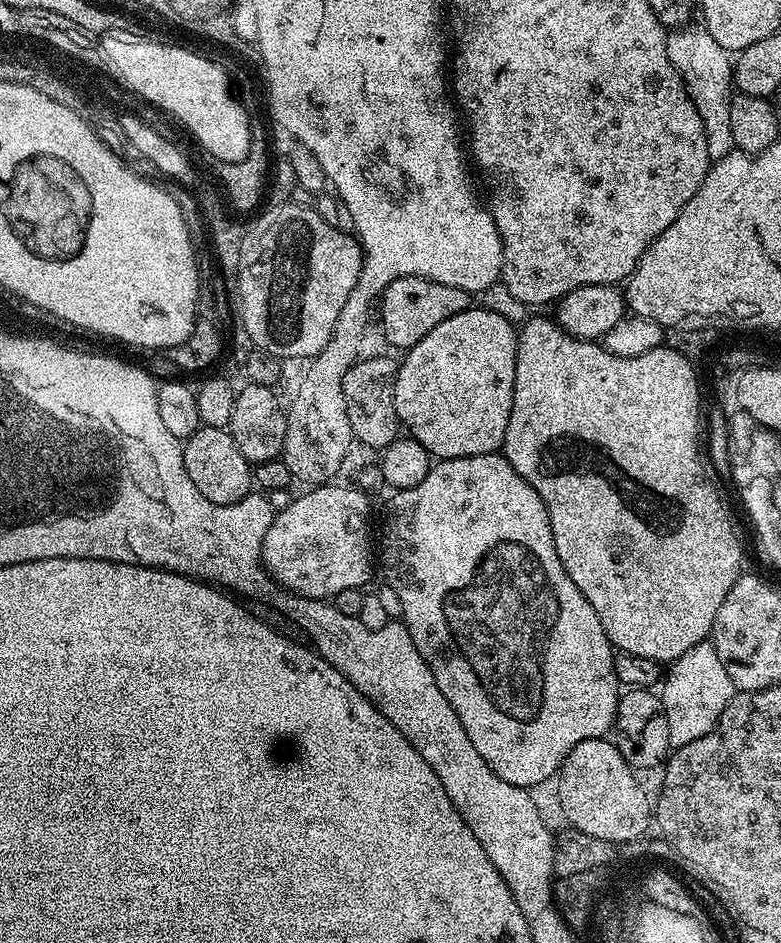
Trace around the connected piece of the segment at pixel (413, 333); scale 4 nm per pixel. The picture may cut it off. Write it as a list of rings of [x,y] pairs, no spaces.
[[[411,276],[392,280],[386,286],[384,295],[378,301],[378,324],[384,331],[384,340],[399,350],[414,347],[434,326],[446,322],[446,318],[454,318],[454,314],[462,314],[473,307],[474,300],[466,290],[458,290],[454,286],[442,286],[442,282],[430,282],[426,278]]]

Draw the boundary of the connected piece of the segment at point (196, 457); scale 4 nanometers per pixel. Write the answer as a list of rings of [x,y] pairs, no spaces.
[[[201,426],[193,436],[183,441],[182,447],[190,482],[194,482],[194,486],[198,486],[200,493],[205,498],[210,498],[210,502],[233,504],[253,491],[253,465],[246,458],[242,458],[242,450],[238,450],[234,438],[225,429]]]

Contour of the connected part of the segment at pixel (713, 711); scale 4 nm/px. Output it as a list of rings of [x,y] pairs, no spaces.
[[[711,642],[686,650],[682,658],[671,661],[669,668],[672,669],[669,672],[667,669],[659,685],[658,695],[666,714],[672,748],[677,749],[710,734],[722,710],[726,710],[726,706],[732,701],[734,689],[730,682],[730,674],[726,674],[726,666],[722,666],[718,650],[714,650]]]

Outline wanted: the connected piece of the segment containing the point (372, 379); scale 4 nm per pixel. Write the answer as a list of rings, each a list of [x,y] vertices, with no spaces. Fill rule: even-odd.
[[[365,355],[346,370],[342,394],[346,398],[346,414],[350,418],[353,437],[368,448],[383,450],[398,439],[402,425],[394,410],[394,382],[398,367],[397,357]]]

